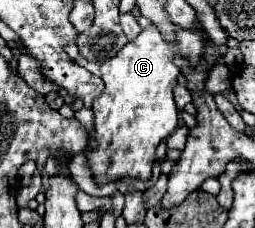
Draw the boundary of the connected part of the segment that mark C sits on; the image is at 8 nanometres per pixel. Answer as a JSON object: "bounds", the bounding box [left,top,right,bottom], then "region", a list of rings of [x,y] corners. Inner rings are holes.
{"bounds":[65,26,205,184],"region":[[[155,26],[143,30],[131,44],[125,44],[117,56],[105,62],[87,62],[79,54],[75,43],[65,47],[65,51],[75,62],[87,68],[91,74],[103,78],[105,92],[93,100],[93,138],[97,148],[85,148],[87,166],[97,184],[117,182],[119,178],[151,178],[151,166],[155,162],[157,144],[173,134],[177,128],[177,106],[173,100],[175,80],[181,70],[173,64],[173,56],[187,56],[191,64],[199,62],[205,52],[205,32],[195,26],[193,30],[181,30],[177,26],[177,40],[165,42]]]}

